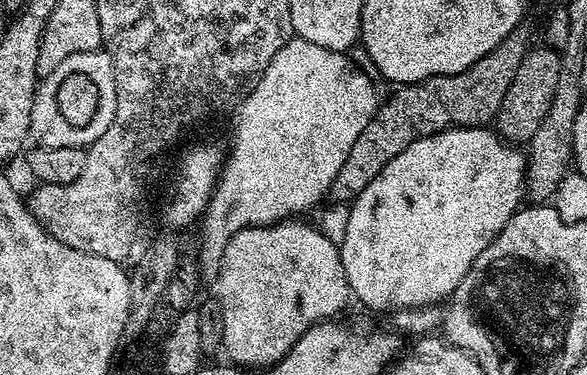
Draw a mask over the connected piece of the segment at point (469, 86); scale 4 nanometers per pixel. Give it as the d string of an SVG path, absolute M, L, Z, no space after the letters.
M520 26L514 28L506 38L501 42L501 46L497 46L490 52L485 58L481 58L477 62L473 62L473 66L469 66L469 70L461 70L457 74L441 74L440 76L430 76L425 78L421 82L416 84L404 84L402 86L396 87L394 89L395 93L385 99L378 105L376 113L373 114L372 120L369 122L368 126L365 127L365 130L361 131L361 134L357 137L357 142L353 143L353 146L350 147L349 154L346 155L345 162L342 163L341 170L337 173L337 178L333 179L333 184L329 193L330 199L335 202L350 202L357 199L361 194L361 190L365 190L365 186L369 186L369 182L373 182L373 178L377 178L377 174L381 174L381 170L385 170L385 166L389 162L393 162L393 158L397 158L397 154L401 154L401 150L405 150L405 146L409 146L413 142L417 142L421 138L426 136L432 136L438 132L444 132L450 128L486 128L488 125L494 121L497 110L501 110L501 102L505 102L505 93L509 91L509 82L513 82L513 74L517 74L517 66L521 66L521 62L525 58L525 54L532 47L533 41L531 41L531 32L527 29L527 26Z

